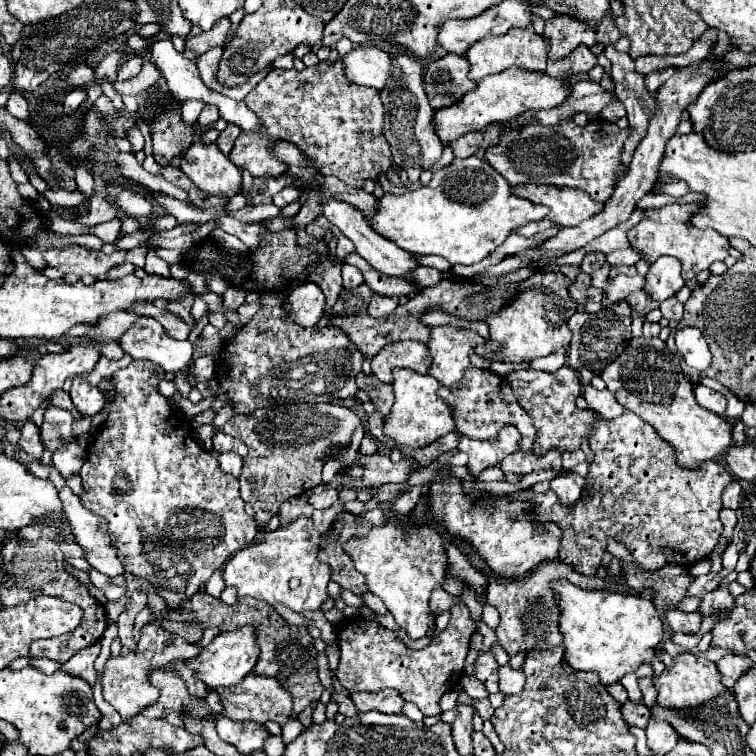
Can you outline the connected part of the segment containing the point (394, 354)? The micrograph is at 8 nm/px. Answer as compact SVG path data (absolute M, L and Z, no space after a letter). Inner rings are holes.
M400 340L384 346L372 358L372 374L384 384L392 384L394 368L410 368L414 372L428 372L428 348L420 340Z

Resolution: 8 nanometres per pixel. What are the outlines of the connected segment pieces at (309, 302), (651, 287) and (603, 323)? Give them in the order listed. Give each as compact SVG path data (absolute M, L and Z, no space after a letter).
M306 282L288 292L282 308L288 320L296 322L302 328L310 328L310 326L316 326L316 322L320 320L324 312L324 304L326 300L320 288L312 282Z
M660 256L654 264L650 264L650 270L644 278L644 292L656 300L664 302L666 298L674 296L684 286L684 280L680 276L680 260L672 256Z
M602 308L596 314L588 314L588 312L576 312L568 326L572 330L572 342L568 348L568 366L578 370L580 366L588 366L590 370L604 370L604 366L618 358L624 348L628 346L632 334L630 334L630 318L626 316L616 316L612 310Z

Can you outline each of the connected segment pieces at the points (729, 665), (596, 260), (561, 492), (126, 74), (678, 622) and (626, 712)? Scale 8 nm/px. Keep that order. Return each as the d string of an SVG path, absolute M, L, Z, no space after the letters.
M726 654L716 662L716 666L722 674L722 684L726 688L730 688L744 674L744 670L748 670L752 664L754 662L748 656L736 656L736 654Z
M586 252L580 268L584 270L584 274L590 276L590 284L592 284L592 286L596 286L596 288L606 288L610 264L606 262L606 256L604 256L602 252Z
M562 474L554 480L550 480L550 488L558 494L558 498L566 504L572 506L580 500L582 496L582 488L584 488L584 478L578 474Z
M130 56L120 68L118 68L118 80L128 80L136 76L142 70L142 60L140 56Z
M668 610L666 612L666 622L674 632L692 632L696 634L700 630L702 614L696 612L680 612L680 610Z
M626 702L622 706L622 716L624 720L630 724L630 726L638 726L638 728L646 728L648 726L648 720L650 720L650 710L642 704L632 704L632 702Z

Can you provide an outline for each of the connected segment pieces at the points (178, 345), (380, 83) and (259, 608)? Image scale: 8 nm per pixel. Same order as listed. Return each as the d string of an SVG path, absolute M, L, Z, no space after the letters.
M154 318L136 320L134 326L120 336L120 346L134 360L156 362L166 372L174 374L182 370L194 354L194 348L188 340L180 342L170 338L162 324Z
M352 48L346 56L340 56L344 66L344 76L358 86L372 86L382 90L390 76L390 56L378 48Z
M196 592L188 602L184 602L182 608L178 608L178 612L180 610L194 610L198 614L194 622L202 622L204 626L220 626L222 632L236 630L244 624L254 624L258 628L256 642L260 646L260 658L258 658L254 672L276 678L282 684L282 688L286 688L292 694L292 700L294 700L292 718L296 718L312 702L320 700L324 686L320 684L318 674L316 674L316 656L318 654L312 646L312 636L308 634L306 626L288 624L280 614L276 614L268 606L268 602L260 602L256 598L238 598L238 602L234 606L228 606L220 598L214 598L206 592Z

